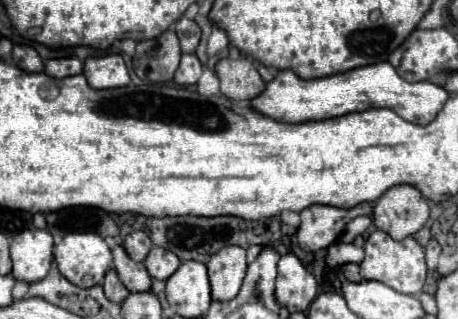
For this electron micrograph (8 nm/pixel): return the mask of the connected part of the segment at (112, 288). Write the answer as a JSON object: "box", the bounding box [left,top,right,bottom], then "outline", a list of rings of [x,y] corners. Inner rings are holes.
{"box":[103,269,129,303],"outline":[[[113,269],[107,271],[107,275],[105,275],[105,283],[103,283],[103,289],[105,289],[107,299],[111,299],[113,303],[121,303],[121,301],[129,295],[129,291],[123,287],[119,275],[117,275]]]}

